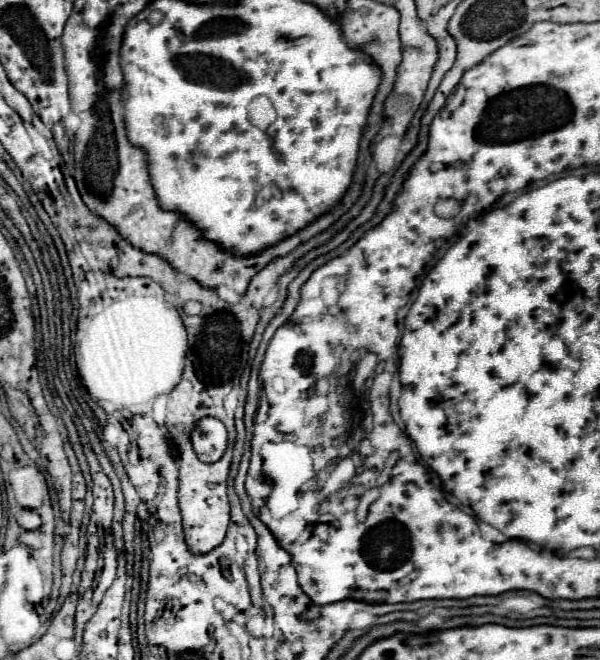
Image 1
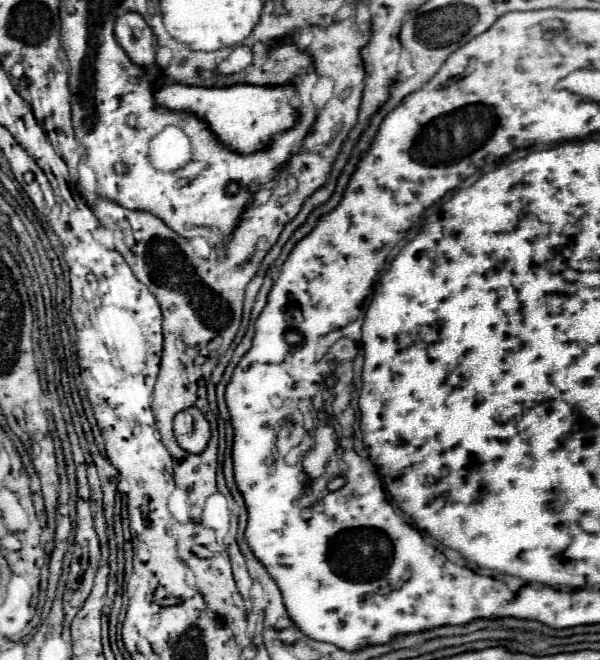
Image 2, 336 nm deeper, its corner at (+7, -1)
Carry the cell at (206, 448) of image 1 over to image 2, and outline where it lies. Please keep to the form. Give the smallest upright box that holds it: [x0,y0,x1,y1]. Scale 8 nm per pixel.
[173,407,211,453]

